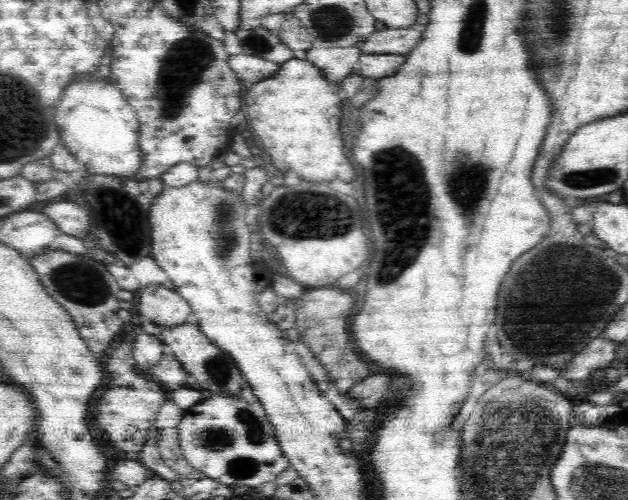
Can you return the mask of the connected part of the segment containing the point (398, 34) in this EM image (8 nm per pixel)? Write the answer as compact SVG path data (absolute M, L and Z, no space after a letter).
M386 27L364 38L360 50L363 54L395 53L403 55L415 47L419 37L421 37L421 33L415 29L409 29L409 27Z

